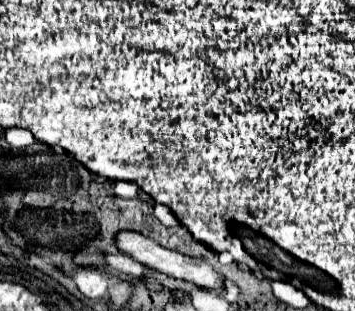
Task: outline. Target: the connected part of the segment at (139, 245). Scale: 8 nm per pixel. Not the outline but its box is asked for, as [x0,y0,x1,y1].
[115,230,223,290]

